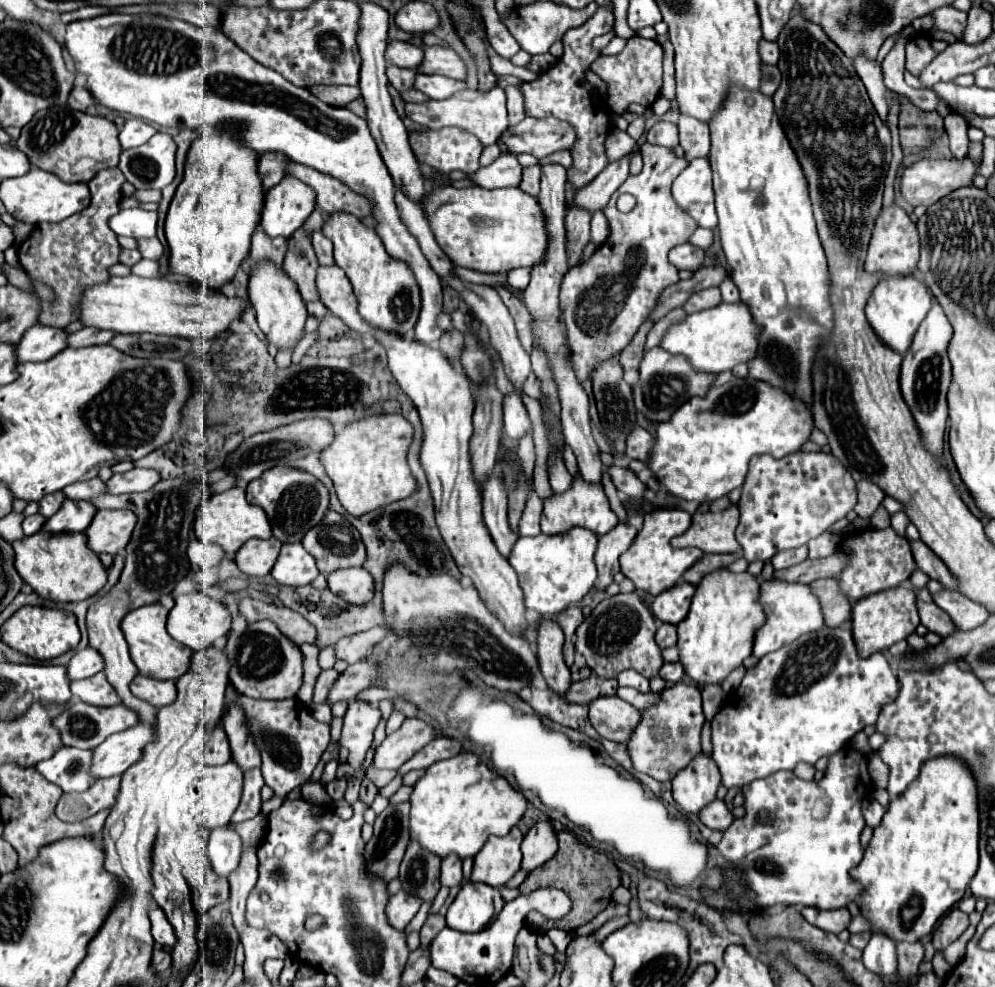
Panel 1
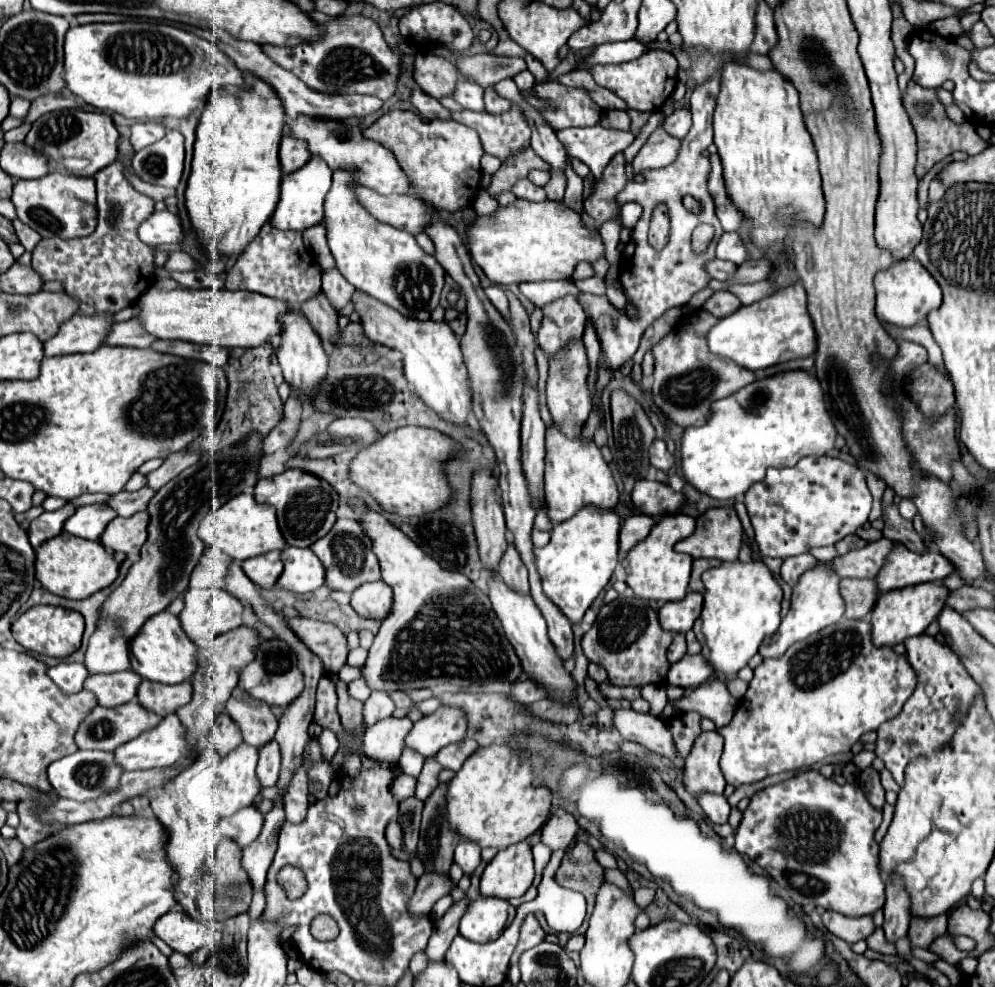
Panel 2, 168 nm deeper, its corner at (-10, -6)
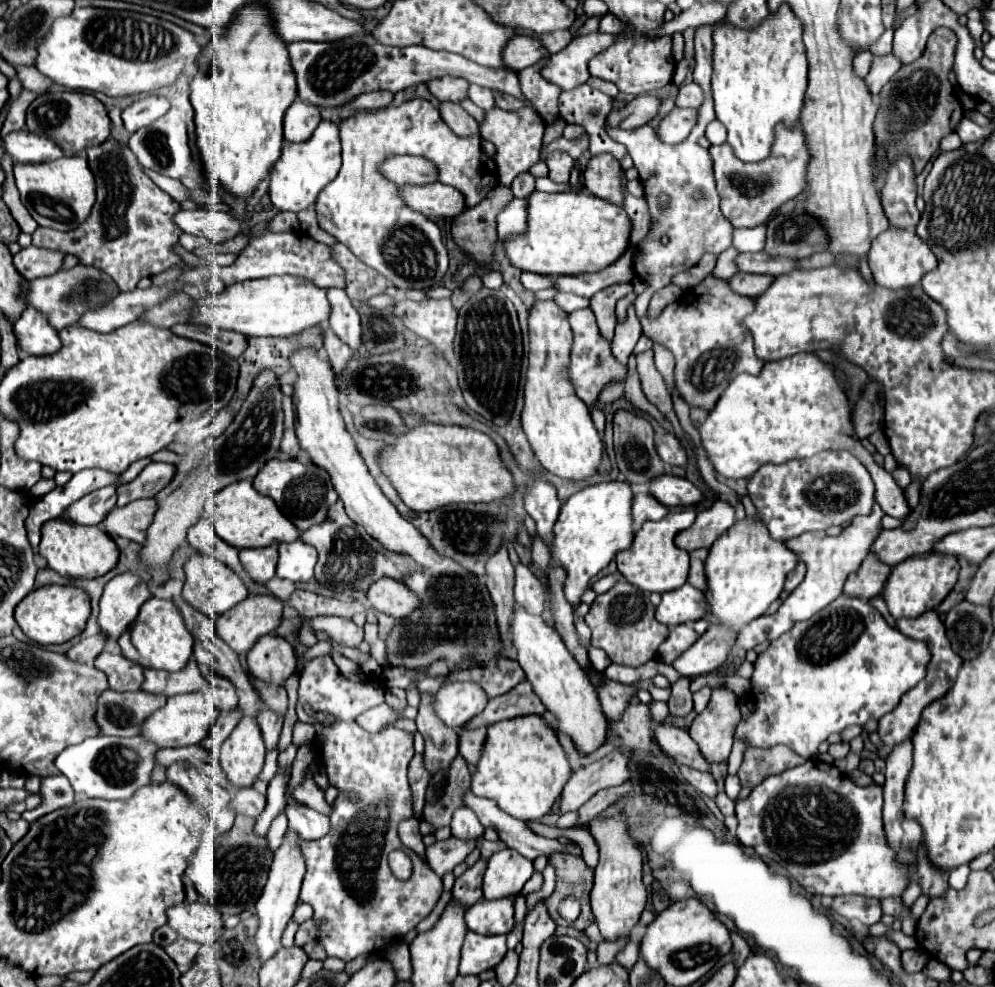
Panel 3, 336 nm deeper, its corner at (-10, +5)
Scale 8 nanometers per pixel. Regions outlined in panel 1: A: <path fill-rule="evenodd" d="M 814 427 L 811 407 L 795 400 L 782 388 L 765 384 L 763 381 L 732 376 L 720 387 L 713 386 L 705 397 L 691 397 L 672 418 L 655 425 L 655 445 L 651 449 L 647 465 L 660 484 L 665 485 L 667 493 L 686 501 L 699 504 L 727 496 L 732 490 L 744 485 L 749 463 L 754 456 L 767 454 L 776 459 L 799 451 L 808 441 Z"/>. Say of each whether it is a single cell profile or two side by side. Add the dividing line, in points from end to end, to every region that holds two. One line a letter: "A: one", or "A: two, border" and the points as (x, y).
A: one

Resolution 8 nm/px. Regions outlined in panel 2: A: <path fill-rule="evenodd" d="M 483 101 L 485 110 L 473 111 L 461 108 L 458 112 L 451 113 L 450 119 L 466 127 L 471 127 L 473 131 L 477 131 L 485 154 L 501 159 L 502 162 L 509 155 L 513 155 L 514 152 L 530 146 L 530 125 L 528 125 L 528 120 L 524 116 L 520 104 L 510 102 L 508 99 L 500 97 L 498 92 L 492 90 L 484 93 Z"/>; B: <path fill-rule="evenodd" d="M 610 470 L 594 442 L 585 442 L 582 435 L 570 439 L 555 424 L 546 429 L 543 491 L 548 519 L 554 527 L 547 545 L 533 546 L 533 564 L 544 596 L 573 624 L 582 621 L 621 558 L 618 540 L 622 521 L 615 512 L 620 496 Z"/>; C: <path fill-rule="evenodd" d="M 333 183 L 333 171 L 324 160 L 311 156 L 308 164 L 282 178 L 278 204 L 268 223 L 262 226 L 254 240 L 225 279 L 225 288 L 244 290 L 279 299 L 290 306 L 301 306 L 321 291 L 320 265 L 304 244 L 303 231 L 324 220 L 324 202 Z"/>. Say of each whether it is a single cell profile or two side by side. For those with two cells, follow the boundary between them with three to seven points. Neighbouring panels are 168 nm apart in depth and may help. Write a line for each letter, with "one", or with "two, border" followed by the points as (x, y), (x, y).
A: two, border (511, 102), (507, 109), (502, 112), (494, 114), (485, 110)
B: two, border (614, 511), (595, 509), (589, 505), (554, 526)
C: two, border (269, 221), (277, 229), (298, 230), (302, 232)

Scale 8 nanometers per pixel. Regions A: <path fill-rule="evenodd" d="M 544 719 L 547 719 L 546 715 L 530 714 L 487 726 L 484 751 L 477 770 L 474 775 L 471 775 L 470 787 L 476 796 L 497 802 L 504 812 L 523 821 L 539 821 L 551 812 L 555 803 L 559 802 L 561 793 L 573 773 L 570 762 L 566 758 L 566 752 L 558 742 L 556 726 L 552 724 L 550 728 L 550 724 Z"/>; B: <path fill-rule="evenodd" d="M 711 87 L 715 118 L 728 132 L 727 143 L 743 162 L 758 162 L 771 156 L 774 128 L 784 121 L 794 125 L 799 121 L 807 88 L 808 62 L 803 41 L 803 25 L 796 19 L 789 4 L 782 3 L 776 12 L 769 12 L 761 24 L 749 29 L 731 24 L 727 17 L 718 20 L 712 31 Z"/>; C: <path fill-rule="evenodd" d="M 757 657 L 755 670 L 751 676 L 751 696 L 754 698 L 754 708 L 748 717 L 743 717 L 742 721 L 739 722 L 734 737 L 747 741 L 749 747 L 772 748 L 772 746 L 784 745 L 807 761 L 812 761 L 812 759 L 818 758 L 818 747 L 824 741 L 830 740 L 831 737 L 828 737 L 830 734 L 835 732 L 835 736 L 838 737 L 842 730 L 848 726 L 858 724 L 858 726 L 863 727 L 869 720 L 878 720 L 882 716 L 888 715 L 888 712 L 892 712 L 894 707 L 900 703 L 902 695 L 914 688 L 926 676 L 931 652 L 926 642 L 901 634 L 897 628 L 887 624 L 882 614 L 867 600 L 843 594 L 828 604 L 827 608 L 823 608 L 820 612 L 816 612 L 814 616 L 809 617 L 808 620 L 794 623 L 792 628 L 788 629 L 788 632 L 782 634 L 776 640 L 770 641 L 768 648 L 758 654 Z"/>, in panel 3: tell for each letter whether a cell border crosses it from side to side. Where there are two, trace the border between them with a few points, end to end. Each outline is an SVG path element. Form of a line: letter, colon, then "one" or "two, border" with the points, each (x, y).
A: one
B: one
C: one

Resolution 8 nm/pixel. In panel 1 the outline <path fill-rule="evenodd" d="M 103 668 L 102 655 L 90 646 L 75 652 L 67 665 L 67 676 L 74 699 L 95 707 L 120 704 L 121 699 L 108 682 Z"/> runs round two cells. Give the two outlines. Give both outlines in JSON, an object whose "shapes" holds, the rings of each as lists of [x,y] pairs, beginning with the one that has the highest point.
{"shapes":[[[[87,646],[75,652],[67,665],[67,676],[69,681],[86,679],[103,671],[104,662],[100,652]]],[[[103,671],[86,679],[72,681],[70,690],[74,699],[95,707],[112,707],[121,702],[118,693],[115,693],[114,687],[108,682]]]]}

